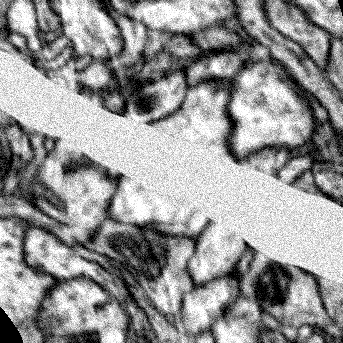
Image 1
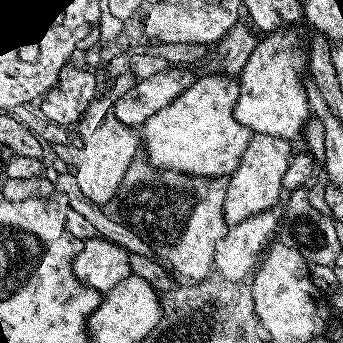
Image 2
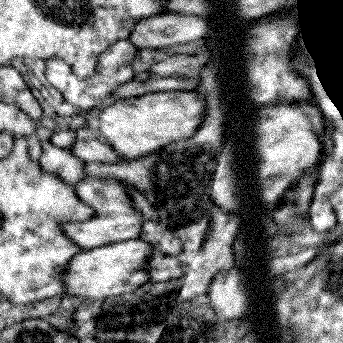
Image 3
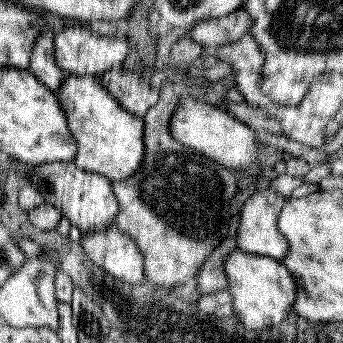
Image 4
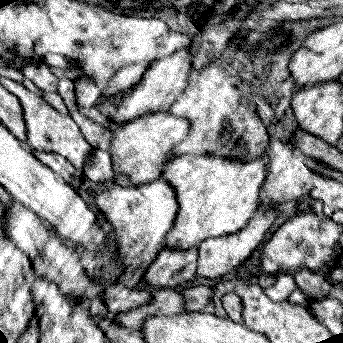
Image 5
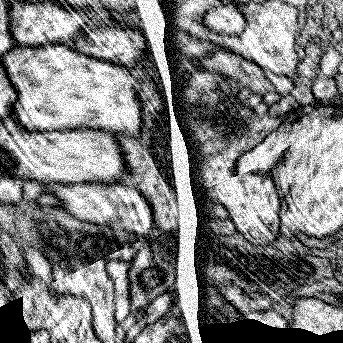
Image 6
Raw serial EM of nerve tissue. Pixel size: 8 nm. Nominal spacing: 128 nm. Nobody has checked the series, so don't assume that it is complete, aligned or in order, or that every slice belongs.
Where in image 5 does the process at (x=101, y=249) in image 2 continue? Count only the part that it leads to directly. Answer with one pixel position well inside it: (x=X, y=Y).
(x=321, y=108)

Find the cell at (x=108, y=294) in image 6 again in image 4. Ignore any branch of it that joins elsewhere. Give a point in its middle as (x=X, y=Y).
(x=33, y=300)

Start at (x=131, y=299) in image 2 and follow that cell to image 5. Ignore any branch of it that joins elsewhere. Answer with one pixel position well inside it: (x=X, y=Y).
(x=329, y=53)

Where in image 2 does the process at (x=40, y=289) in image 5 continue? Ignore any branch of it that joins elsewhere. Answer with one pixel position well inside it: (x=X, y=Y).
(x=270, y=8)

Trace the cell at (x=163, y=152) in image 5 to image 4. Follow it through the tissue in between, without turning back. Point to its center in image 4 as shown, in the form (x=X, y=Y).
(x=86, y=198)

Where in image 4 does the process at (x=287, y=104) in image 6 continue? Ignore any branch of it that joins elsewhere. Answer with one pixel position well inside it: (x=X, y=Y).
(x=285, y=185)

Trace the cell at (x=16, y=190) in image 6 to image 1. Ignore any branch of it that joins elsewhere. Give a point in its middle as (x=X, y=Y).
(x=295, y=167)

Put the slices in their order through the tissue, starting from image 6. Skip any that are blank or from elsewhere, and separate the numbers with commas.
6, 4, 3, 2, 1, 5

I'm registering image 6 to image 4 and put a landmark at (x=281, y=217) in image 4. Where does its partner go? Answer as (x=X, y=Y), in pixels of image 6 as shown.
(x=254, y=157)

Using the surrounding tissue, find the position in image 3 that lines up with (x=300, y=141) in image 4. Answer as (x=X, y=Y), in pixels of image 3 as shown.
(x=66, y=108)

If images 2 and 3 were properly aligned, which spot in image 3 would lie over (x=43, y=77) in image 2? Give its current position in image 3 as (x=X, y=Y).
(x=71, y=48)

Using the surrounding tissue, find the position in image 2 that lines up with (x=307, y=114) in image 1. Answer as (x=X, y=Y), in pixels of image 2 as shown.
(x=287, y=113)

